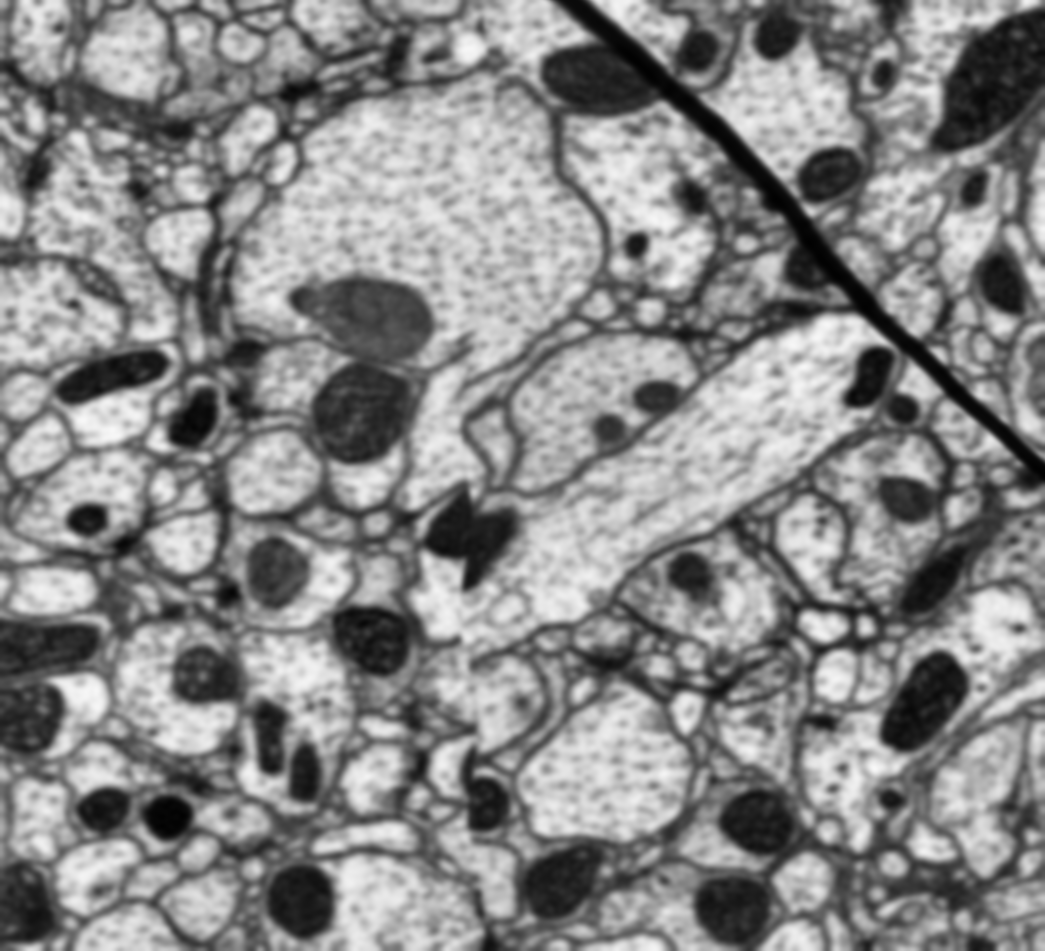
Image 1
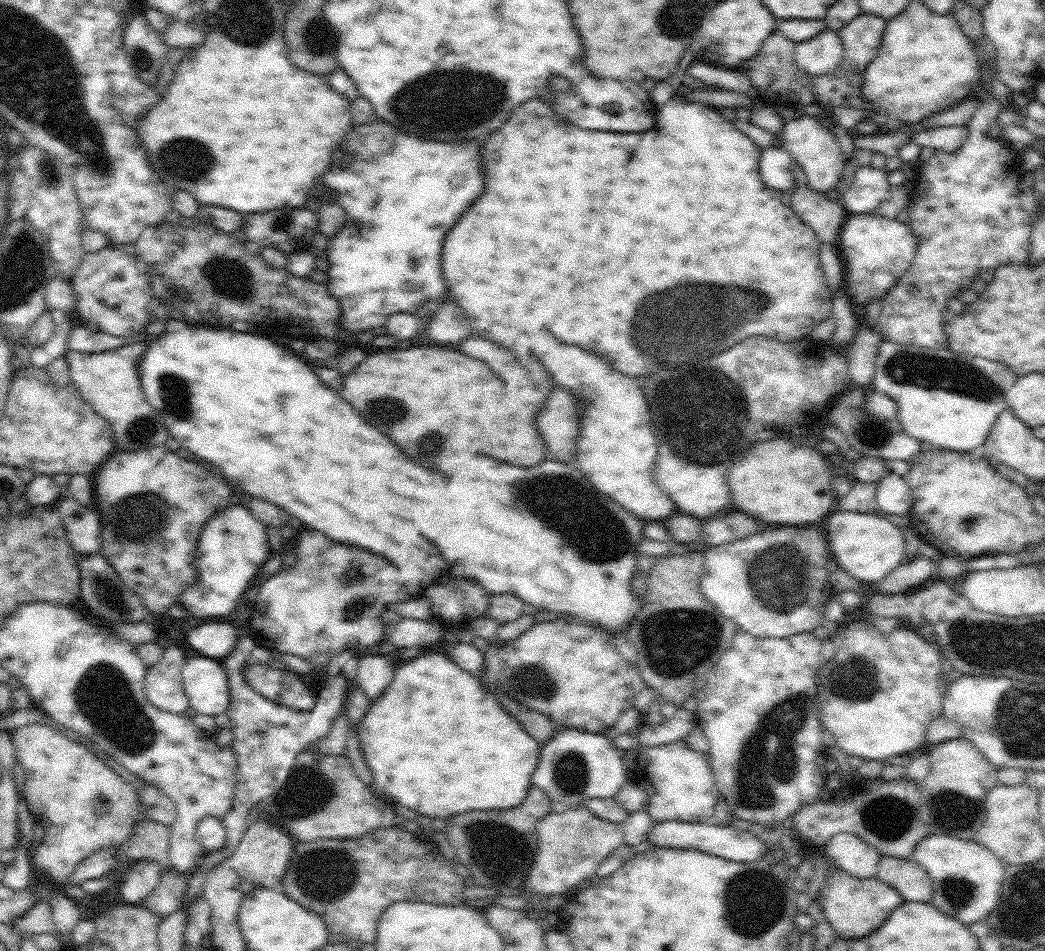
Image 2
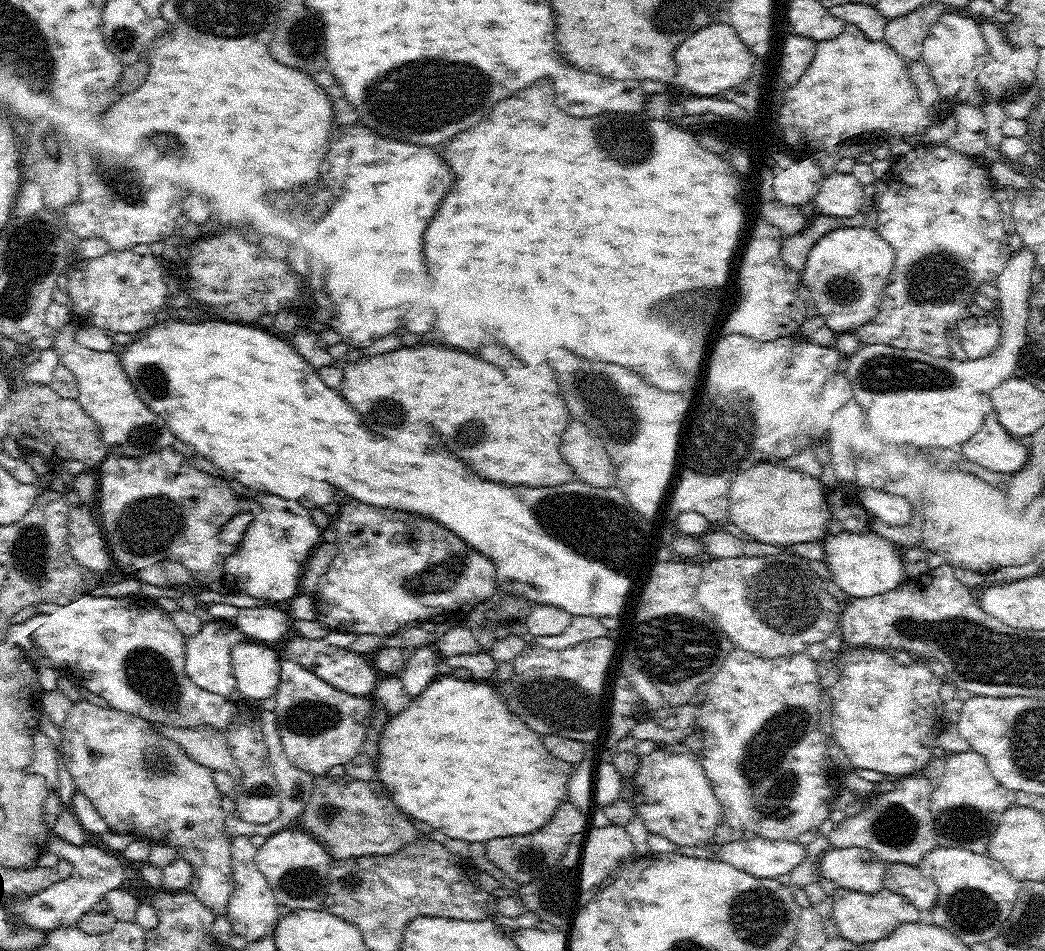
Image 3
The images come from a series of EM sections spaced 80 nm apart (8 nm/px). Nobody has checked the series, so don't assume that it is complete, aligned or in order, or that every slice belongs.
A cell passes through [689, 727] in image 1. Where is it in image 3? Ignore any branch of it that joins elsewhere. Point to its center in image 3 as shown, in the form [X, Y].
[421, 671]

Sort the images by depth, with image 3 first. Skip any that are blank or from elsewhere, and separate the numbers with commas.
3, 2, 1

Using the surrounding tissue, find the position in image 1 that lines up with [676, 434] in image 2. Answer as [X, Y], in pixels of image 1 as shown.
[383, 430]

